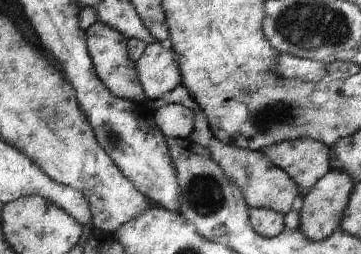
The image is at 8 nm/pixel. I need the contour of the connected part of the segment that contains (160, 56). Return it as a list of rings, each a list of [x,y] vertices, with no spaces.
[[[156,41],[146,45],[135,65],[138,80],[150,101],[182,84],[177,54],[167,43]]]

